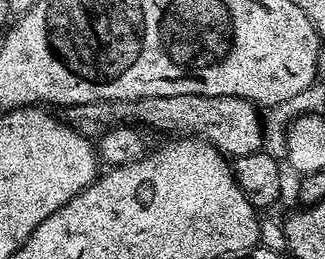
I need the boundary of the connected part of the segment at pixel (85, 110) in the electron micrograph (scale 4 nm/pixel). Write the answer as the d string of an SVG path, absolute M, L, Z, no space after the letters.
M172 94L135 100L97 100L66 104L64 111L67 126L76 130L76 134L87 138L103 136L108 130L119 126L141 126L143 129L155 128L158 132L170 132L166 134L193 134L215 144L230 158L256 154L263 147L264 120L260 114L258 117L259 105L244 98Z

